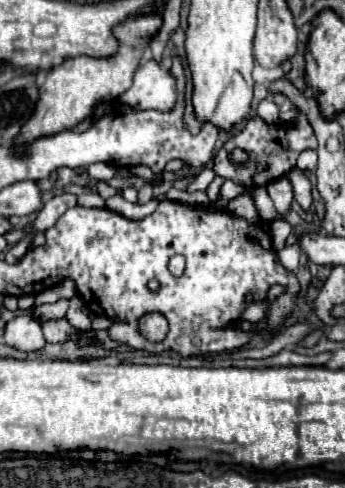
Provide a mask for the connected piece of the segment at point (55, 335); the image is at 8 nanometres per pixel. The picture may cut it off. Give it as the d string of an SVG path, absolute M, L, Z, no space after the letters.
M67 318L61 320L47 320L43 326L43 334L47 342L69 342L69 340L77 340L83 336L83 332L79 332L77 328L73 328L69 324Z

